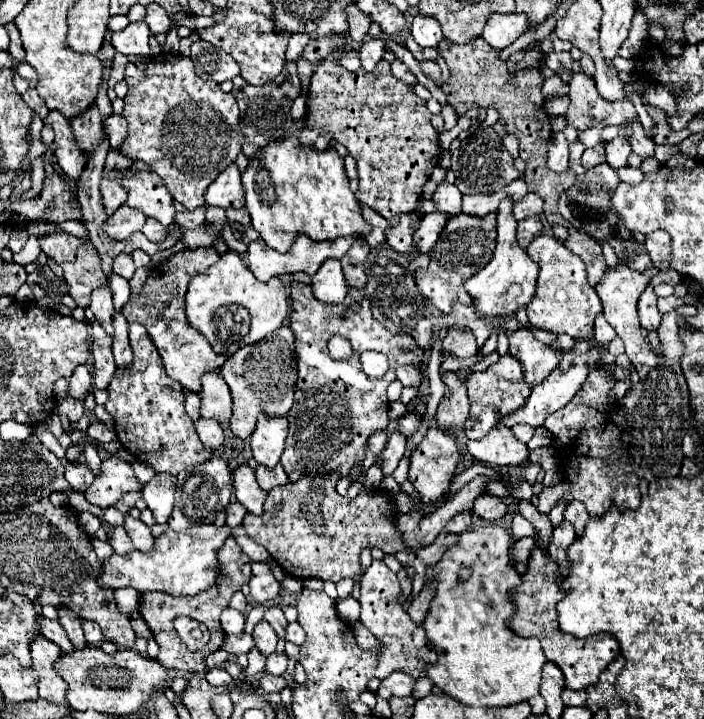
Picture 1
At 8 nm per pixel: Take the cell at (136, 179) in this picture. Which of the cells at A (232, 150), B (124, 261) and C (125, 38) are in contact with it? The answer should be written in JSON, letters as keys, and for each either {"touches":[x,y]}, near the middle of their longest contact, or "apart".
{"A":{"touches":[164,183]},"B":"apart","C":"apart"}

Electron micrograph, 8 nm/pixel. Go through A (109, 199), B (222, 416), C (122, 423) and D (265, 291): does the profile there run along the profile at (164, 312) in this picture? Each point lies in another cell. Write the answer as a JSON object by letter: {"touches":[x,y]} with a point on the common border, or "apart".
{"A":"apart","B":{"touches":[202,375]},"C":{"touches":[158,354]},"D":{"touches":[188,321]}}

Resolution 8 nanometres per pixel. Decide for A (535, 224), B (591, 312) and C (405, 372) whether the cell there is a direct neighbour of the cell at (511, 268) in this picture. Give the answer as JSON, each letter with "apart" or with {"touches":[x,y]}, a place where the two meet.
{"A":{"touches":[516,238]},"B":{"touches":[537,275]},"C":"apart"}

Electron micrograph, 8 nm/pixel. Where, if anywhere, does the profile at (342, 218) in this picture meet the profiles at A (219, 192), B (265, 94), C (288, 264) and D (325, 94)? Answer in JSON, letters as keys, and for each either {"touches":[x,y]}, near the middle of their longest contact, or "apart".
{"A":{"touches":[243,190]},"B":{"touches":[265,147]},"C":{"touches":[296,237]},"D":{"touches":[356,199]}}

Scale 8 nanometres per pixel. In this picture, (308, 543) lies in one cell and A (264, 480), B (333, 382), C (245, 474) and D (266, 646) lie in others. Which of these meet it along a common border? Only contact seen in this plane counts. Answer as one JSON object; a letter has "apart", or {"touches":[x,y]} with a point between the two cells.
{"A":{"touches":[277,486]},"B":{"touches":[308,472]},"C":{"touches":[263,508]},"D":"apart"}

